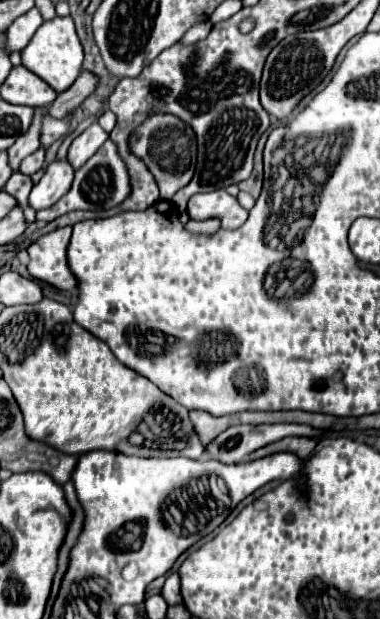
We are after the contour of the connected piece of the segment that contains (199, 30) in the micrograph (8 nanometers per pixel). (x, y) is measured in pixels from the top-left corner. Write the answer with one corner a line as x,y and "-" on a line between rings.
206,19
206,21
200,21
198,25
194,25
182,39
180,39
180,43
182,45
192,45
192,43
198,43
198,41
202,41
202,39
206,39
208,37
208,33
210,33
210,29
212,29
212,23

